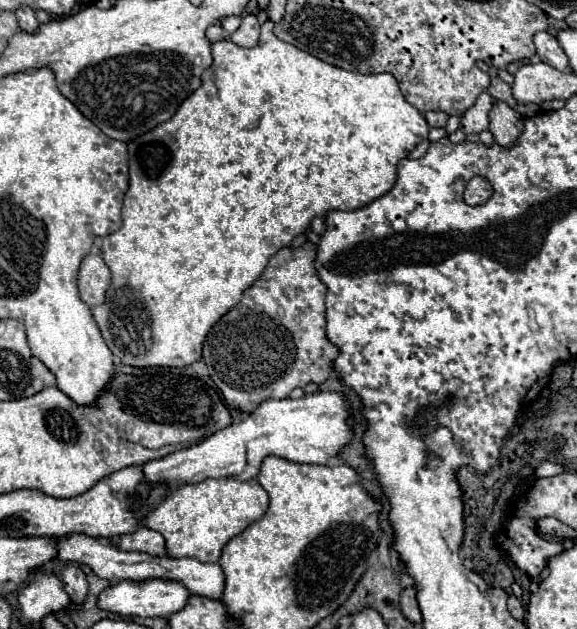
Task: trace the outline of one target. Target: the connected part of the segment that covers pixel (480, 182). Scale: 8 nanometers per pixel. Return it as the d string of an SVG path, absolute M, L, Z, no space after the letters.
M472 178L466 184L466 192L464 192L466 204L482 204L490 196L492 196L492 188L490 188L488 180L484 180L484 178Z

